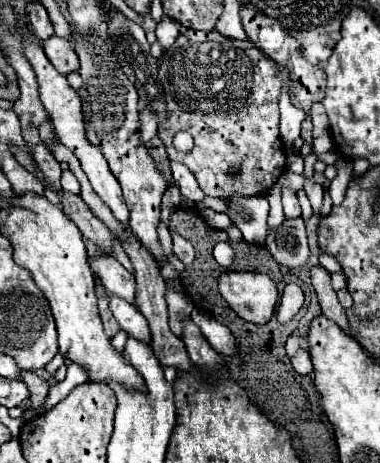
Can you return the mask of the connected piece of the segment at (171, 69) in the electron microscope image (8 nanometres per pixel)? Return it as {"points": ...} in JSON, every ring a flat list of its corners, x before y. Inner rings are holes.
{"points":[[186,30,184,34,180,34,176,38,176,42,166,50,166,54,162,56,162,62,160,62,160,72,158,72,158,80,162,84,162,94,164,94,164,100,166,100,166,114,168,118,160,122,158,126,158,136,162,138,166,150,168,150,168,158,170,160,180,160,184,162,196,176,200,188,204,190,206,196,216,196,216,198,230,198,232,194,244,194,244,196,264,196,268,194,270,186,278,180,278,176,286,170,286,152,284,152,284,146,282,146,282,140,280,140,280,130,278,130,278,124,280,124,280,110,278,110,278,96,280,96,280,88,282,88,282,78,280,78,280,72,278,68,274,66,274,62,264,56,258,48,250,46,252,42,248,40,232,40,232,38,226,38,222,36,220,32,212,30,212,32,196,32,196,30],[178,132,190,132,192,138,194,138,194,148,190,152,178,152,172,144,174,136],[240,164,242,166,242,172,238,178,232,178,232,166]]}

